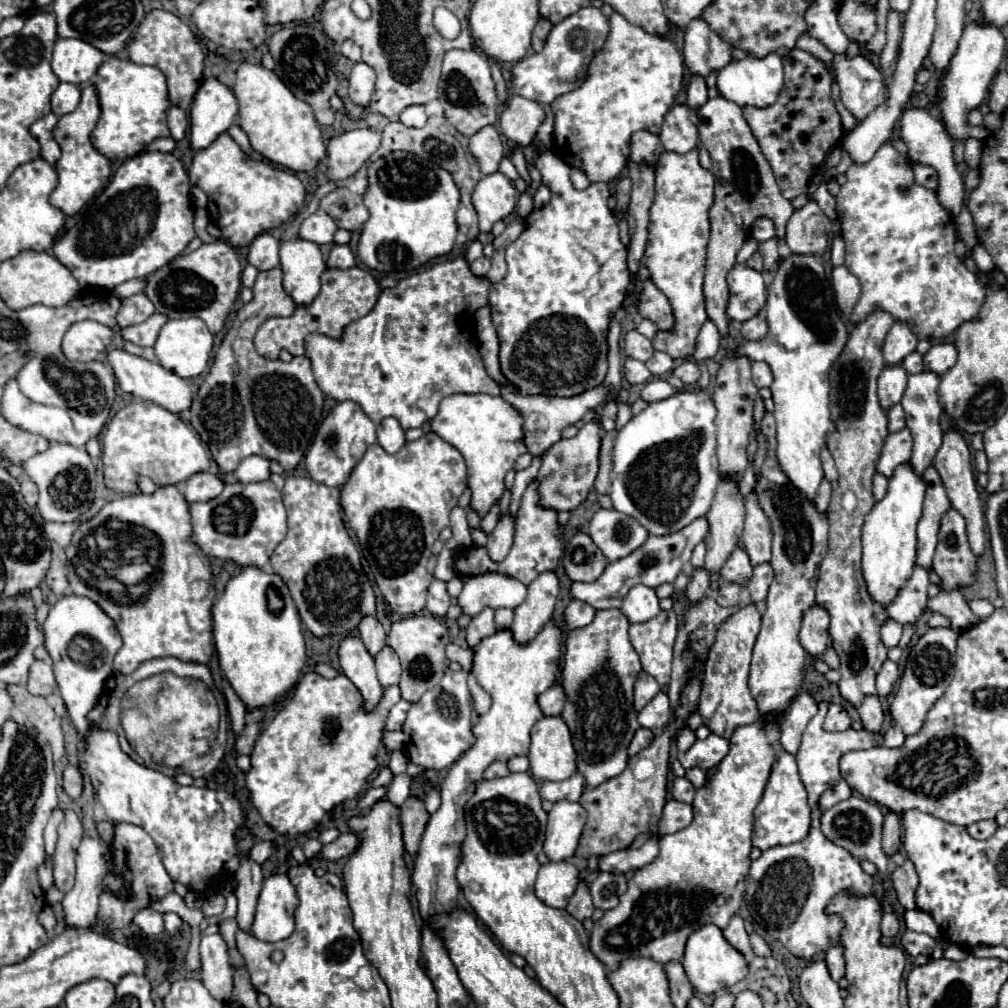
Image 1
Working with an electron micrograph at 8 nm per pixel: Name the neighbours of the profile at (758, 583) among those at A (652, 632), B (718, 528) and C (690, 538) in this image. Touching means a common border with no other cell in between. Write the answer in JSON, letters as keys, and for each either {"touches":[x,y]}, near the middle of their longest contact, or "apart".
{"A":"apart","B":"apart","C":"apart"}

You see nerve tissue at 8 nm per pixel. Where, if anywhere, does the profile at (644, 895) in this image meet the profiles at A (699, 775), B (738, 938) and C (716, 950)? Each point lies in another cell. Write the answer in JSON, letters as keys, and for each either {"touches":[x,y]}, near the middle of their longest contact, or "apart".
{"A":{"touches":[704,782]},"B":{"touches":[729,921]},"C":{"touches":[694,931]}}

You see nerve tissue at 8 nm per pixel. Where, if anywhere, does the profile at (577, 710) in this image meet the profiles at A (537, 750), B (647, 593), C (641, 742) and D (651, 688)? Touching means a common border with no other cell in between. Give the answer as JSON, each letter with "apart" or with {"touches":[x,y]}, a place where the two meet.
{"A":{"touches":[571,741]},"B":{"touches":[624,615]},"C":{"touches":[631,741]},"D":{"touches":[633,692]}}

